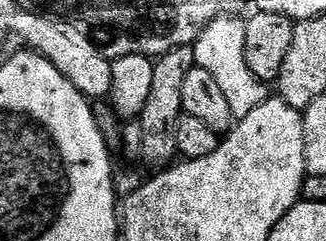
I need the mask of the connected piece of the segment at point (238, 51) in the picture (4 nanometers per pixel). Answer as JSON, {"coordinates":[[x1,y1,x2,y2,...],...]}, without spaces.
{"coordinates":[[224,16,213,20,204,30,199,31,199,38,193,43,195,51,195,65,205,68,205,72,213,72,217,84,225,96,229,96,229,104,236,116,253,112,261,103,267,101,268,83,259,78,249,68,246,56,247,22,239,16]]}

